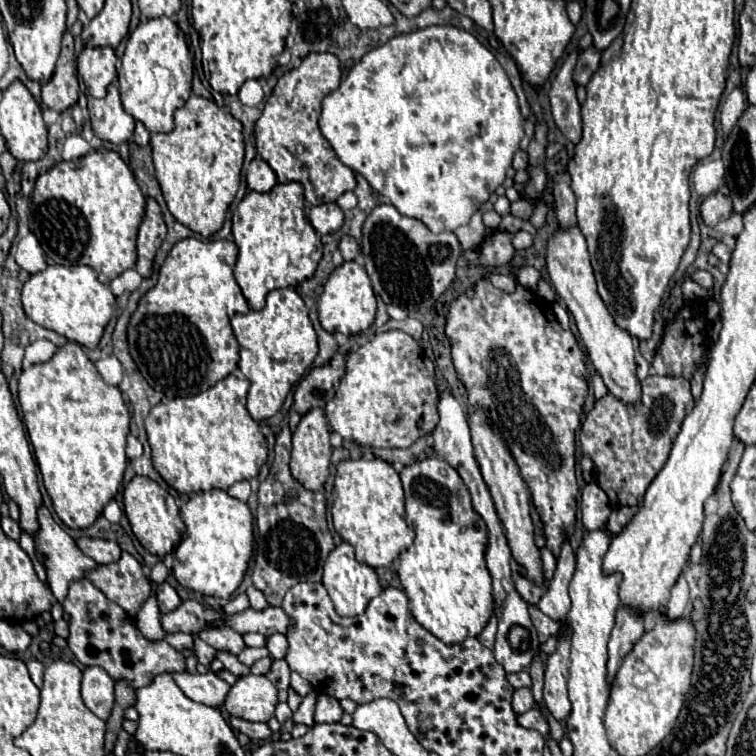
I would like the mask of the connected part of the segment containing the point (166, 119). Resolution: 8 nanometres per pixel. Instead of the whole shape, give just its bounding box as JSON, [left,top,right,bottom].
[118,17,193,133]

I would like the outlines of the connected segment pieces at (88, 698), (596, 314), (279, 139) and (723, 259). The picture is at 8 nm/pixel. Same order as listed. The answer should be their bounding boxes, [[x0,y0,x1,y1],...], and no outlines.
[[81,667,114,719],[546,227,640,405],[254,53,356,205],[712,242,732,266]]

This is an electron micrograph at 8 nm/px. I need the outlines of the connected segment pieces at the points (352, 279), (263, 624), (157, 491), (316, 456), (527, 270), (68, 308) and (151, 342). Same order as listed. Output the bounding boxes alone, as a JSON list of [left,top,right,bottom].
[[318,261,376,335],[228,607,292,635],[124,475,184,557],[290,409,332,491],[517,266,541,293],[22,265,116,349],[128,239,250,399]]

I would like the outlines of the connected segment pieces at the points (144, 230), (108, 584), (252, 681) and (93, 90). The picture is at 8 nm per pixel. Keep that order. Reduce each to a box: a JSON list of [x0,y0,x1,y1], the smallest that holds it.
[[136,197,166,277],[86,551,152,617],[224,675,278,721],[78,47,116,97]]

